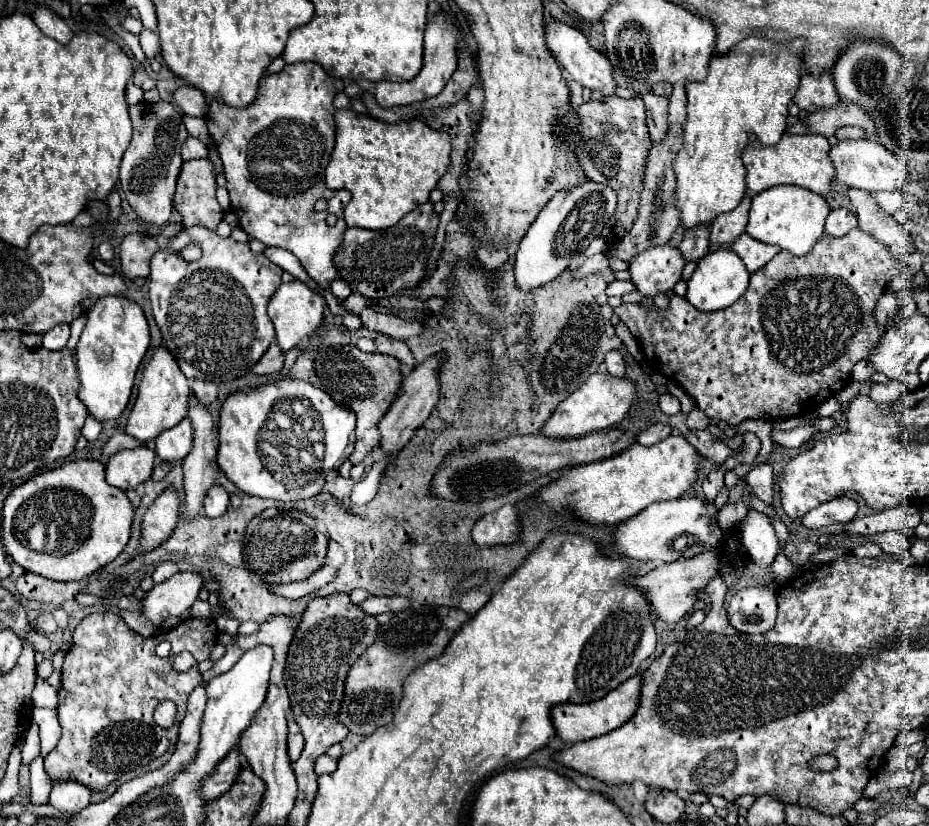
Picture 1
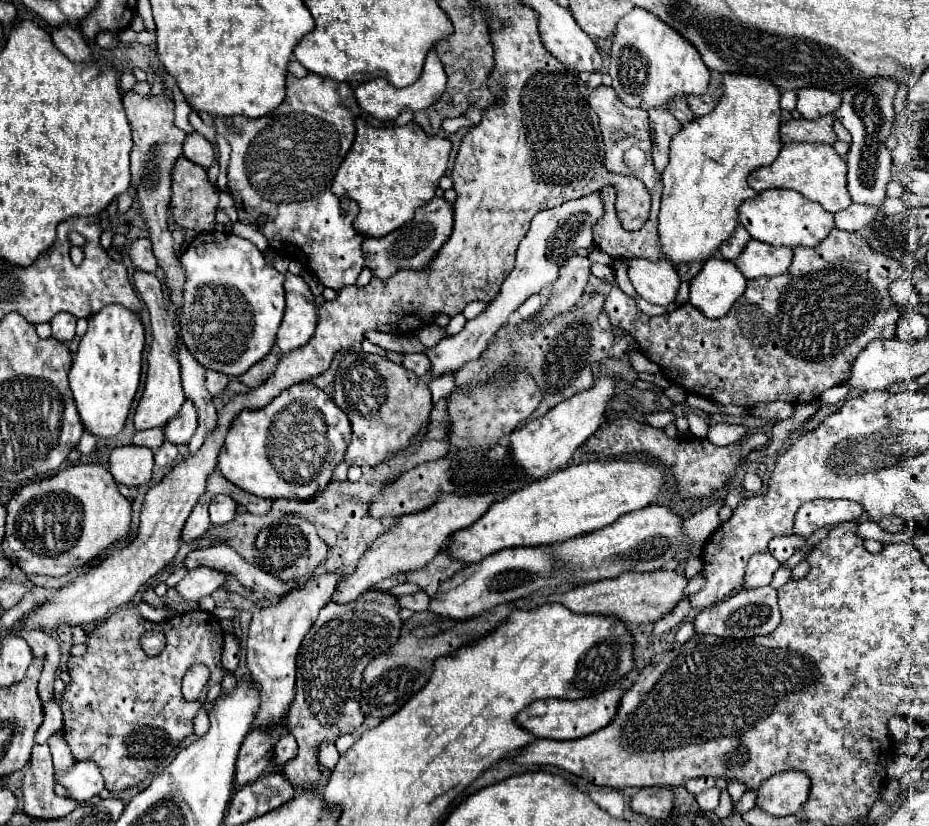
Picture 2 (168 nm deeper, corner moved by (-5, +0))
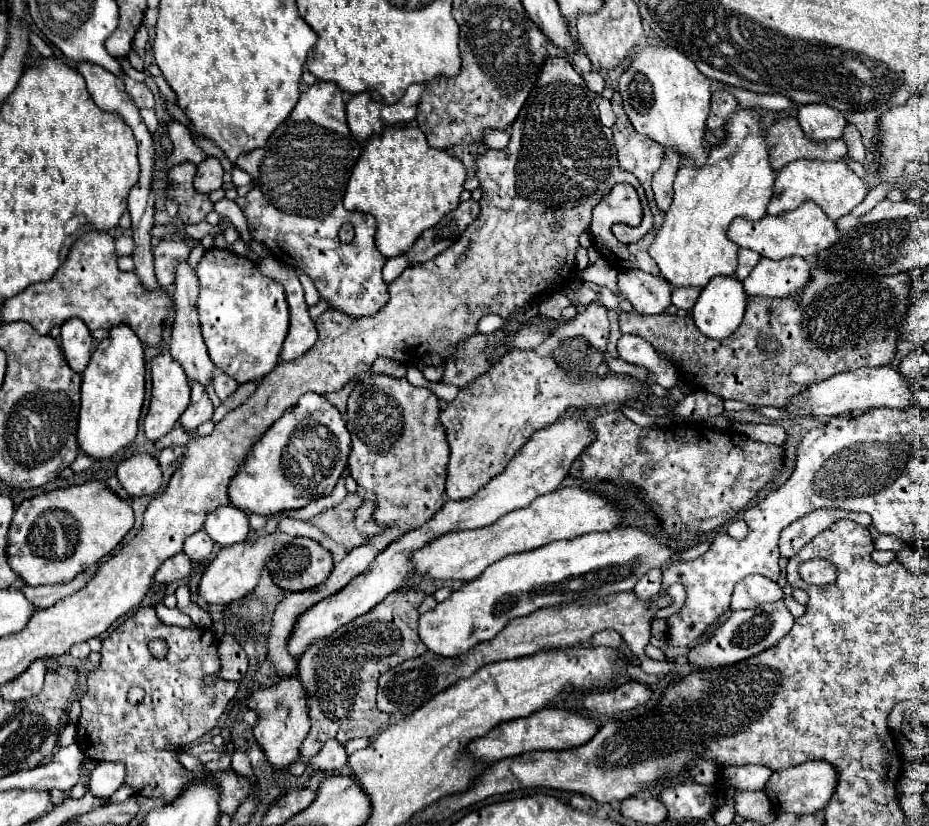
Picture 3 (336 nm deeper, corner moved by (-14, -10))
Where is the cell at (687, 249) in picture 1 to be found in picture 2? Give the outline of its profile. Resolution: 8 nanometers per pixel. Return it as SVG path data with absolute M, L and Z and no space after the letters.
M693 261L693 263L681 263L679 267L677 267L677 271L679 271L679 277L681 277L681 281L691 281L699 271L701 271L701 267L703 267L703 261Z

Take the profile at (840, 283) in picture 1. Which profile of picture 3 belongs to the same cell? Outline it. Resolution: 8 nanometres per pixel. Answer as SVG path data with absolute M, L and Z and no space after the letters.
M818 263L812 265L814 277L802 289L798 299L762 299L748 297L746 315L740 327L726 339L710 339L702 335L690 315L640 315L640 313L620 313L620 331L638 333L648 339L654 349L664 351L674 357L680 369L686 373L684 381L692 389L710 391L722 399L736 399L750 405L772 405L784 407L790 397L800 391L806 391L812 383L830 379L832 375L880 367L892 361L896 351L896 335L892 331L894 323L902 321L902 315L908 311L908 291L912 287L910 275L898 273L890 277L872 277L872 275L826 275L818 271Z

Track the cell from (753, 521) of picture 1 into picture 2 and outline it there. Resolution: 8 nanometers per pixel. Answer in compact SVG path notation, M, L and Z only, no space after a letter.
M757 553L749 559L749 565L747 565L747 573L745 573L745 589L755 589L755 587L763 587L763 585L769 585L771 579L773 579L773 573L777 571L781 563L769 553Z

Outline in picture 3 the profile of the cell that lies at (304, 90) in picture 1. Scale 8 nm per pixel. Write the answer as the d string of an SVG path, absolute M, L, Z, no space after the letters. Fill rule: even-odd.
M302 83L300 95L302 97L298 105L290 113L290 117L272 133L266 147L254 149L236 159L236 167L252 177L252 189L246 195L236 197L236 203L244 211L252 239L264 243L278 261L304 271L316 285L320 297L330 303L332 309L350 315L352 319L374 315L390 299L388 285L382 279L386 257L382 257L382 253L374 245L376 219L366 213L346 211L342 205L350 171L362 151L360 143L350 135L350 129L346 125L346 103L342 99L342 91L334 83ZM344 223L352 223L356 231L352 243L340 243L338 239L338 229Z

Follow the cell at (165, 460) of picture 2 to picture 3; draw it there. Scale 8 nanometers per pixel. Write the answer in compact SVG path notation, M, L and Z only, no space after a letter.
M178 445L178 447L166 447L166 449L160 451L158 461L160 461L162 465L170 465L170 463L178 461L182 455L184 455L184 447L182 447L182 445Z

